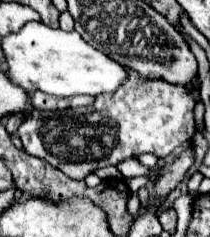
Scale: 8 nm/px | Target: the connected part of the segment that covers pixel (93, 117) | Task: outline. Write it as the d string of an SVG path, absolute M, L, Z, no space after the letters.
M130 69L130 81L118 89L118 93L104 93L98 95L94 105L90 107L76 107L64 111L34 111L30 115L30 123L22 123L18 129L18 137L22 139L24 151L28 155L40 157L50 165L64 171L68 177L84 179L86 175L94 173L100 167L118 165L128 157L138 157L142 153L154 153L158 159L168 157L178 145L186 143L188 137L194 135L194 97L182 85L172 85L160 79L146 79Z

